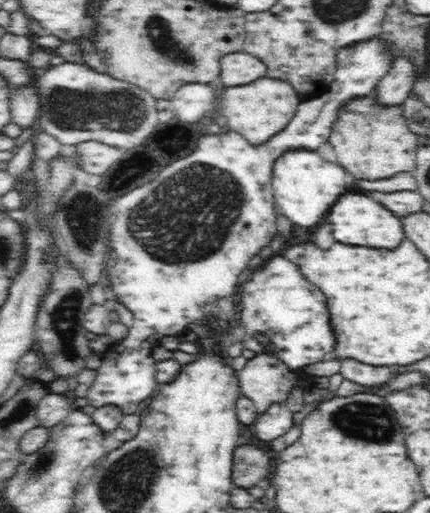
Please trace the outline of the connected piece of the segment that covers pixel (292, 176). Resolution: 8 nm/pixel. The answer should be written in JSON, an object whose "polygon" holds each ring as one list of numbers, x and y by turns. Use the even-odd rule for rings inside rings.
{"polygon":[[289,150,277,160,272,172,274,204,295,224,313,226,325,216,321,210,331,208,333,200,338,200,339,194,345,192,349,182,347,174,338,163,325,160,316,150]]}

